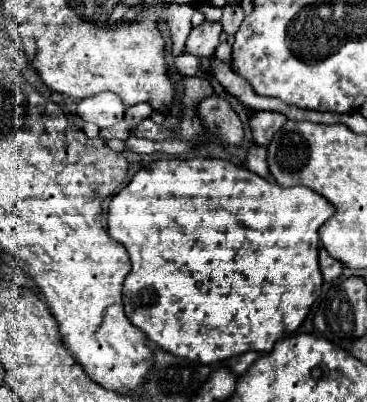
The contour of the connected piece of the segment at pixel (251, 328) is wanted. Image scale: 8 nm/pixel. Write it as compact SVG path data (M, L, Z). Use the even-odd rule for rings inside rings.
M162 159L148 167L142 167L132 181L112 197L110 209L108 209L108 233L112 239L122 243L130 255L132 271L124 281L122 297L124 297L124 309L128 319L146 333L150 341L160 345L164 351L190 359L200 363L218 363L232 359L236 355L242 355L246 351L260 351L268 353L272 351L274 343L290 335L300 327L300 323L306 319L310 305L318 299L322 289L322 273L318 267L318 229L328 221L328 217L334 213L334 207L314 193L308 187L290 187L284 189L274 181L262 179L256 173L238 167L224 159Z

